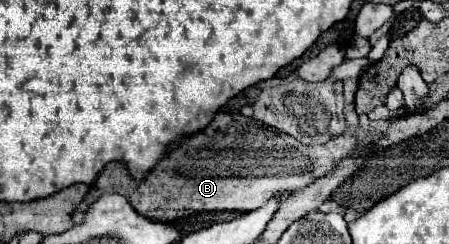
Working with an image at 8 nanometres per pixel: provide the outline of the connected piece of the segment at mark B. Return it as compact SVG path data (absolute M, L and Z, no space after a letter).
M345 78L343 82L347 130L345 134L331 138L327 144L303 146L289 134L269 128L259 120L247 118L243 114L231 116L221 112L205 130L197 132L197 136L189 136L177 144L141 184L129 176L125 166L107 164L107 168L101 172L85 196L83 204L73 212L73 222L81 224L91 202L97 202L97 198L103 196L109 188L125 188L125 198L133 204L133 208L141 216L155 220L177 220L197 212L249 212L257 206L263 206L269 198L273 198L273 194L287 198L289 194L303 190L305 186L313 184L313 180L327 176L335 166L339 166L341 160L359 156L361 152L361 144L357 142L357 112L353 108L359 80Z

